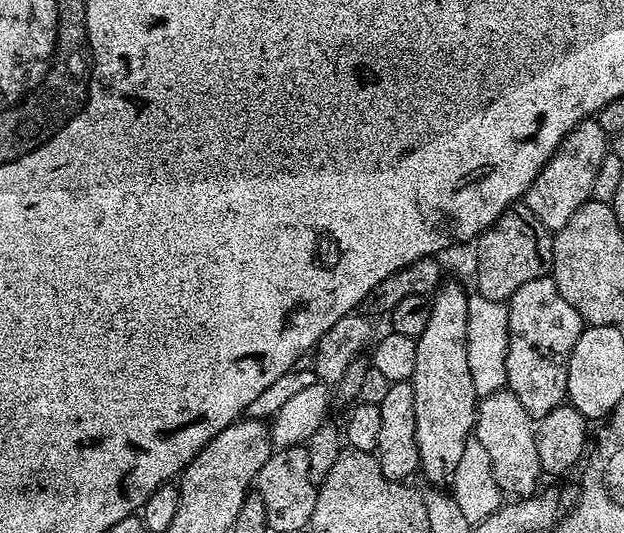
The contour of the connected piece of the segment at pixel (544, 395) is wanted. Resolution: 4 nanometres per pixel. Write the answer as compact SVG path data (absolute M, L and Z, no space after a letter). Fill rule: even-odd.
M553 276L532 279L532 283L524 283L524 287L510 297L506 385L530 417L540 419L567 400L568 363L583 328L582 316L560 295Z

